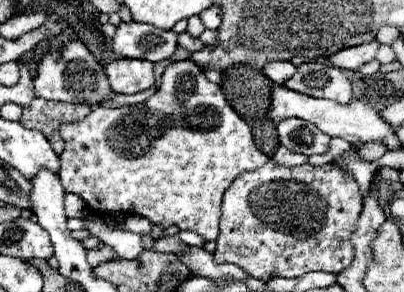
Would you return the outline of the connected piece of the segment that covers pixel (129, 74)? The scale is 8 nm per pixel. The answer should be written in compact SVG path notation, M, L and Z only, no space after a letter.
M113 60L107 64L105 74L109 78L111 90L121 94L135 94L153 86L153 64L147 60Z

